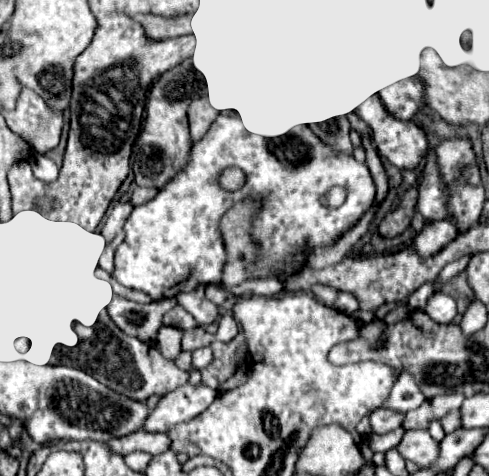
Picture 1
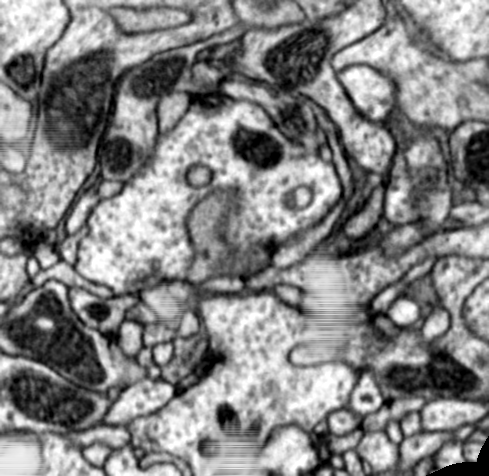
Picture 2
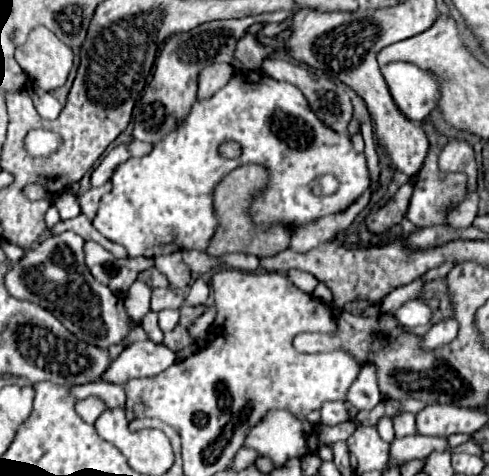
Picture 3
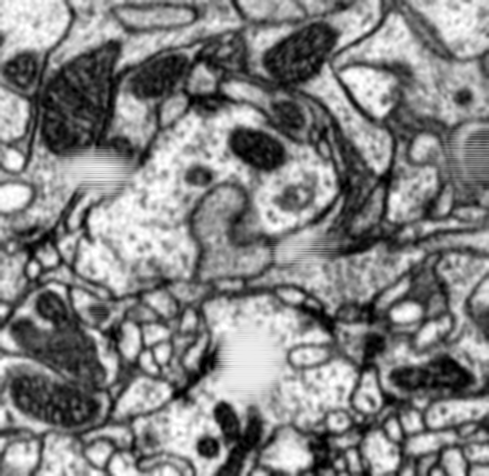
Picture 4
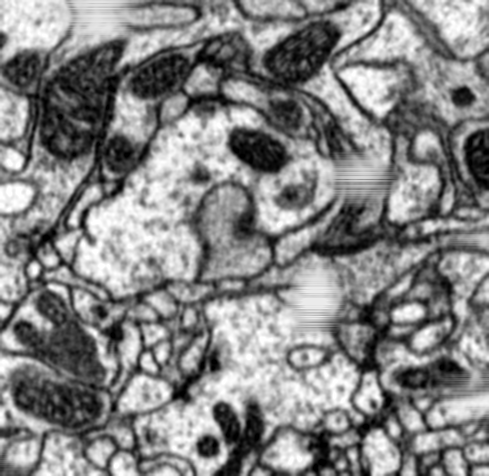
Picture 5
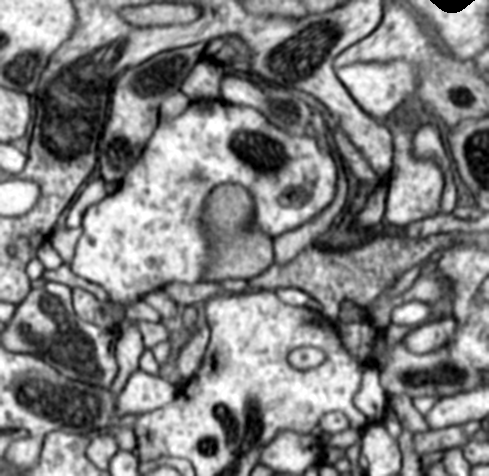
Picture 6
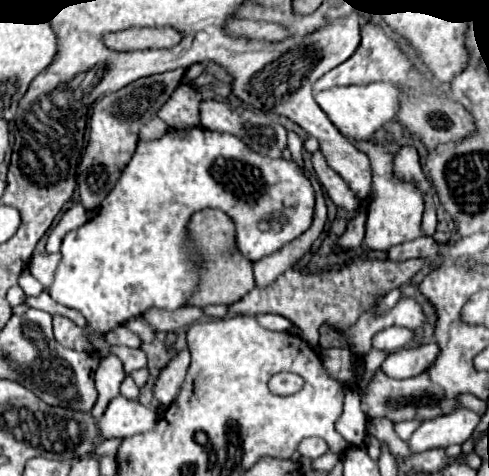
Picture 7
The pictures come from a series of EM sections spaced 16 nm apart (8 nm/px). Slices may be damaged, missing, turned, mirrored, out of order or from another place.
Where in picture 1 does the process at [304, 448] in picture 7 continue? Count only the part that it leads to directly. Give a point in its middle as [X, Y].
[384, 420]

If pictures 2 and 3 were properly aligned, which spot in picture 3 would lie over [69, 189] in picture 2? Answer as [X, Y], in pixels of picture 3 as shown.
[99, 144]

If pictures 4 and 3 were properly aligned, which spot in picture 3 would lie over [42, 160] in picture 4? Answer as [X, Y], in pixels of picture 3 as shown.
[77, 111]

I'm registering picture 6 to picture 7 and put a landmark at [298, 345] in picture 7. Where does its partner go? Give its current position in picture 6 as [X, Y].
[318, 320]

